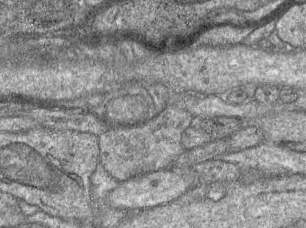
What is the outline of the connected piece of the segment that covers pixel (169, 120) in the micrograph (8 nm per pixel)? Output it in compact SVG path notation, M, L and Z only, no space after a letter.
M167 104L165 108L150 122L135 127L114 127L98 136L99 158L107 172L119 183L139 175L168 169L186 149L182 146L183 132L194 124L194 117L185 109Z

